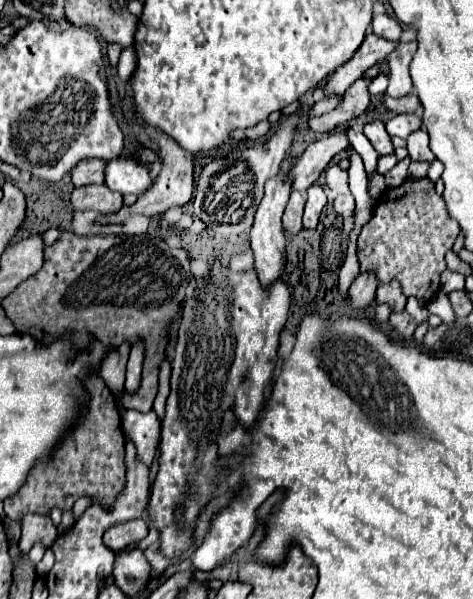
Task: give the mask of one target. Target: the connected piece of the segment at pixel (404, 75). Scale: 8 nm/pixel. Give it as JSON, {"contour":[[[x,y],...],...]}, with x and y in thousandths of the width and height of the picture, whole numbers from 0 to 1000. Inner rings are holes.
{"contour":[[[848,40],[852,45],[852,53],[873,55],[873,60],[863,63],[852,63],[852,57],[848,65],[844,67],[841,75],[837,75],[837,82],[820,92],[820,98],[816,98],[816,109],[820,109],[820,159],[825,162],[850,162],[850,159],[863,159],[863,155],[871,155],[871,132],[867,132],[867,122],[863,122],[863,109],[867,109],[867,102],[871,102],[871,95],[875,95],[875,88],[879,88],[879,52],[869,42]]]}

